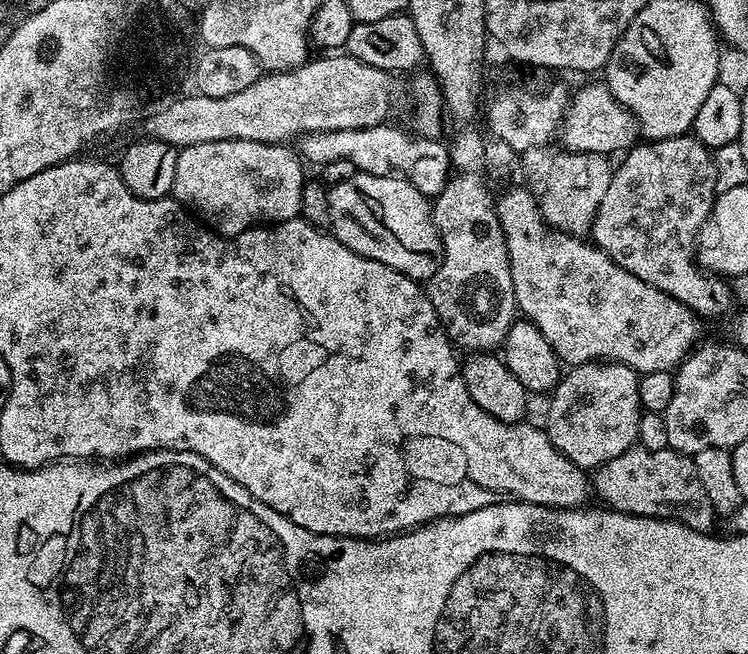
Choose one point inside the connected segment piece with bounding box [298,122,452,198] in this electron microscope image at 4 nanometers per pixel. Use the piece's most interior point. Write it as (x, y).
(424, 161)

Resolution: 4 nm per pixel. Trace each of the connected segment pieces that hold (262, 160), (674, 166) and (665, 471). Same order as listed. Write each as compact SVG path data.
M249 140L202 142L198 146L177 151L178 166L174 166L174 186L171 199L191 210L209 229L222 236L237 236L248 228L280 224L300 216L302 190L306 183L305 165L301 157L284 144L263 144Z
M685 134L637 143L623 153L622 159L621 164L615 165L610 190L606 190L606 198L602 198L602 206L598 206L598 214L592 220L591 243L622 270L630 270L642 282L681 300L697 316L722 315L730 305L729 285L721 277L702 270L695 257L700 228L718 195L713 153L695 135Z
M634 446L618 454L618 458L612 458L610 462L606 462L591 473L590 488L595 495L597 492L605 500L601 501L613 512L625 512L631 516L649 516L659 520L676 520L695 532L713 531L712 503L710 498L706 498L706 489L702 487L702 478L698 478L698 470L694 466L692 457L684 455L683 452L673 452L669 447L662 450L646 450Z

